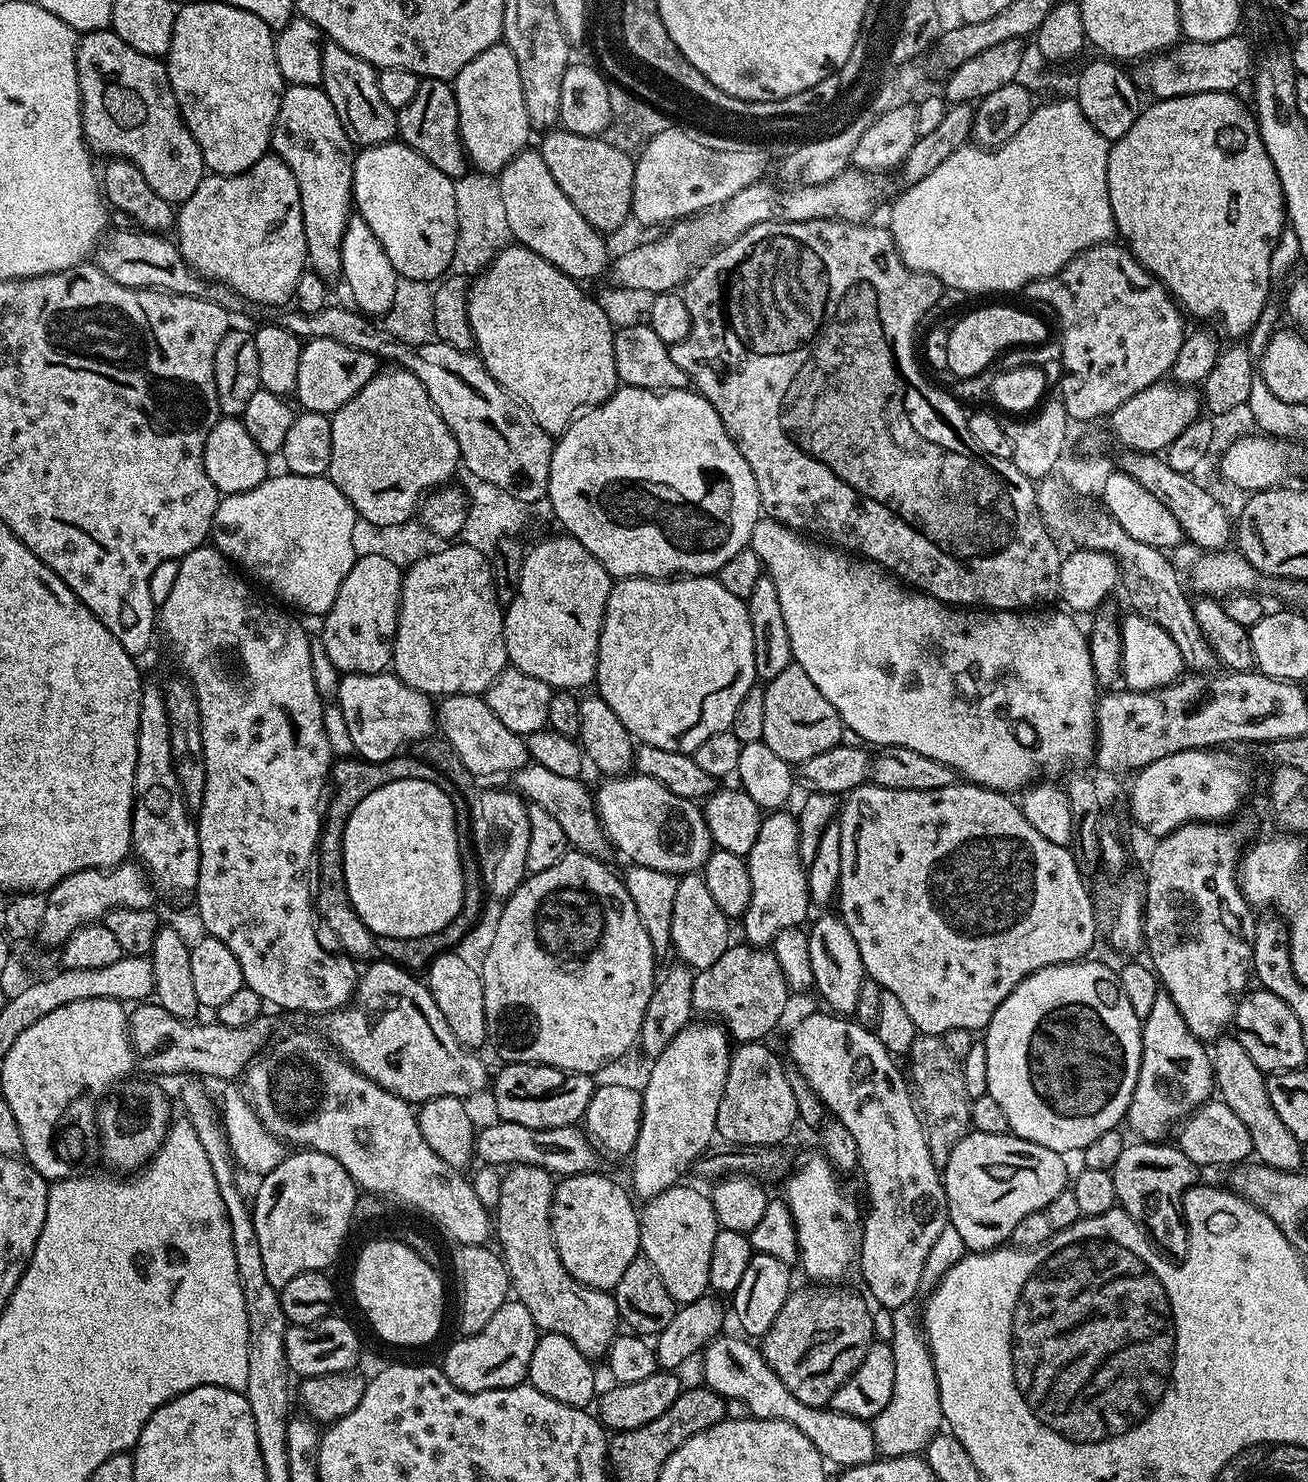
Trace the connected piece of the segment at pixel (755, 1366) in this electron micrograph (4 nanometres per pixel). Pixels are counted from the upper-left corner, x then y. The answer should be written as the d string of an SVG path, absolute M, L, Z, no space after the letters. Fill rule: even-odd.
M721 1334L703 1349L703 1383L707 1387L723 1396L725 1401L741 1400L752 1411L749 1413L753 1417L761 1420L781 1420L798 1426L798 1430L802 1430L802 1434L806 1434L806 1438L814 1442L814 1446L829 1465L868 1464L871 1460L877 1459L876 1443L869 1421L859 1420L850 1414L834 1412L828 1406L811 1408L798 1402L798 1398L794 1398L790 1390L786 1390L782 1378L778 1378L778 1374L770 1370L763 1351L757 1345L756 1348L752 1345L755 1343L736 1336Z

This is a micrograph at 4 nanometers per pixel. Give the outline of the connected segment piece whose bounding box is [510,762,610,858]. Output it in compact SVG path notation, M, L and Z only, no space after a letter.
M530 762L526 767L519 768L511 773L510 784L521 796L531 803L542 806L562 826L562 834L566 834L569 845L574 846L575 851L585 852L588 856L603 857L603 853L610 848L610 841L604 835L604 827L600 825L600 815L596 813L596 801L593 793L583 784L583 779L563 777L554 774L545 766Z

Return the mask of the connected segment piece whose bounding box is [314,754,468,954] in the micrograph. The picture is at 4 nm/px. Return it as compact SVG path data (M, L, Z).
M397 754L382 762L370 762L359 758L340 758L333 763L330 769L330 792L332 788L332 797L329 800L327 797L326 807L322 812L322 827L318 845L318 875L314 880L314 908L319 919L321 916L324 919L325 926L336 935L337 945L341 949L352 948L352 954L354 952L364 952L364 948L372 948L372 944L368 944L368 936L364 936L364 930L367 926L362 922L362 918L358 918L354 906L348 901L348 891L344 885L344 855L340 851L342 850L342 838L346 830L346 822L350 818L350 814L354 814L354 806L358 806L358 802L362 802L362 798L366 798L366 794L374 794L374 790L378 790L378 786L386 786L390 782L398 782L399 780L417 780L418 782L434 782L434 786L438 786L443 792L448 793L450 802L454 806L457 821L464 822L464 819L468 816L468 800L462 793L454 791L456 784L450 777L443 776L434 765L427 764L426 761L419 760L416 756L404 755Z

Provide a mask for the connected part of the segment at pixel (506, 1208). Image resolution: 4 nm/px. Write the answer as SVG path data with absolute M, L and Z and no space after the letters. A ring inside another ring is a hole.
M517 1164L509 1167L502 1176L502 1198L498 1198L498 1206L494 1209L494 1236L500 1239L498 1251L504 1257L508 1268L508 1279L515 1299L530 1310L530 1318L534 1318L537 1329L541 1333L553 1332L562 1334L582 1350L589 1360L599 1361L608 1351L612 1339L618 1334L616 1327L621 1327L622 1321L618 1314L616 1297L611 1291L603 1288L591 1288L578 1282L562 1266L562 1258L558 1258L558 1250L554 1246L552 1233L552 1195L556 1192L556 1184L551 1172L545 1168L530 1164Z

